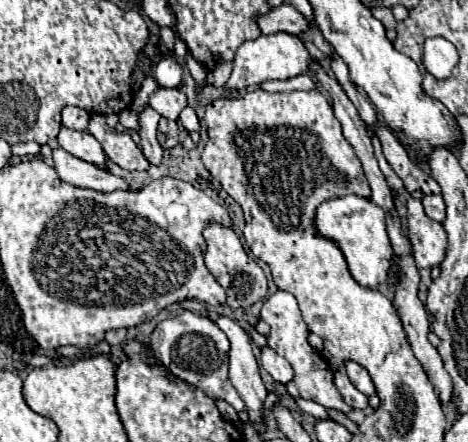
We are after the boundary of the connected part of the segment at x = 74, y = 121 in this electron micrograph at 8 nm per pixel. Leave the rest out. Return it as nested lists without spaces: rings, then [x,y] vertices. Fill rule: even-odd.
[[[65,107],[63,109],[63,125],[75,131],[85,131],[89,123],[89,113],[79,107]]]

